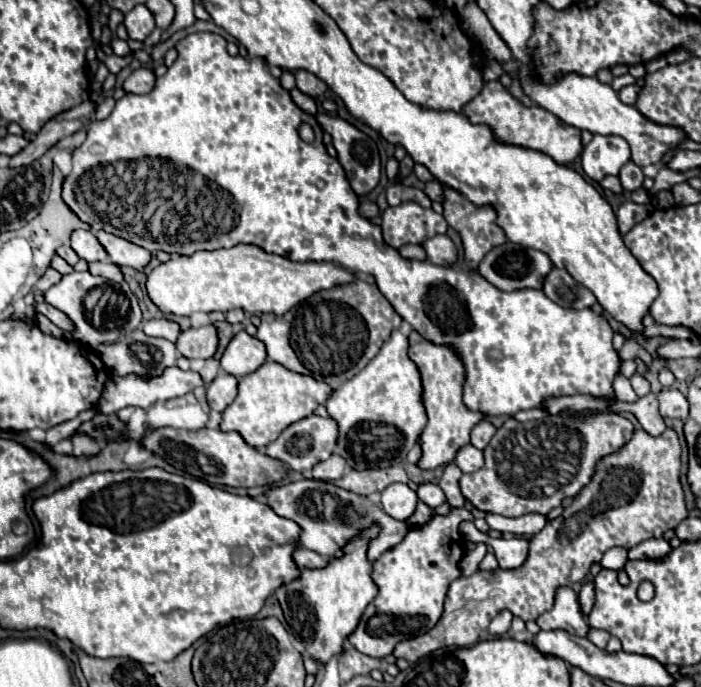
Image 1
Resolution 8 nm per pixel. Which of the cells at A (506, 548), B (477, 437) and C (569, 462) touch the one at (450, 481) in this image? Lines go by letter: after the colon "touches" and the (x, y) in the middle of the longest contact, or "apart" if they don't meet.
A: apart
B: apart
C: touches (459, 486)

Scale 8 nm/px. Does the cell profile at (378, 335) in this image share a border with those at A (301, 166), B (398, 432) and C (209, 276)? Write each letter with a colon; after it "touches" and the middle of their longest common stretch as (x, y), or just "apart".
A: touches (390, 302)
B: touches (370, 359)
C: touches (307, 298)

